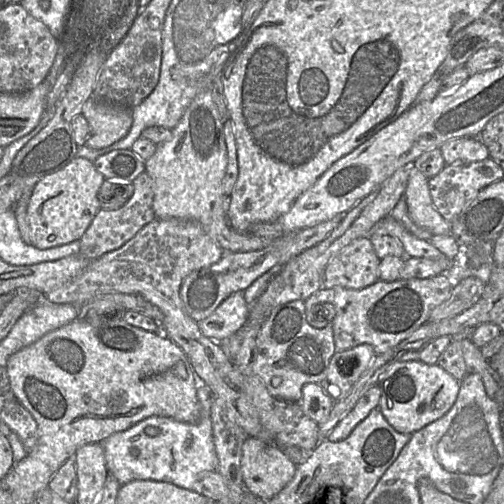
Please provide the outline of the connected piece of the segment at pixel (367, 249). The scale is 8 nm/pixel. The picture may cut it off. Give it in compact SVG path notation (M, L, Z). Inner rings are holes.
M368 235L357 238L330 259L322 286L362 289L372 285L379 280L380 260Z

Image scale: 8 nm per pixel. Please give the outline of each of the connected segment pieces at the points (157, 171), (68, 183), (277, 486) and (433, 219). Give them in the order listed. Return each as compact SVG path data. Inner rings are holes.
M211 89L197 94L185 110L180 122L172 129L172 138L164 143L156 144L157 150L145 162L145 172L153 182L153 210L156 218L192 220L198 222L210 238L225 252L249 252L266 248L272 245L280 255L280 265L304 250L316 245L325 239L341 222L344 214L337 215L330 220L302 230L286 233L276 240L266 240L248 233L239 233L233 230L228 222L228 198L223 192L223 180L227 166L227 147L224 135L224 121L213 100Z
M75 157L63 168L42 178L27 205L31 244L38 249L49 249L80 240L101 210L97 196L104 180L93 162L83 157Z
M249 436L242 447L241 472L247 492L269 501L294 477L297 465L276 445Z
M412 166L404 192L408 214L413 222L432 235L450 234L450 223L433 205L428 178Z

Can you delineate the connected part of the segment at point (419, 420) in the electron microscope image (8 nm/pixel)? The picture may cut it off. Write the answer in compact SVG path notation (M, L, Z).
M421 360L401 361L392 363L380 376L381 398L379 409L388 423L399 433L413 434L431 422L444 416L454 405L461 381L454 378L438 364L426 364Z

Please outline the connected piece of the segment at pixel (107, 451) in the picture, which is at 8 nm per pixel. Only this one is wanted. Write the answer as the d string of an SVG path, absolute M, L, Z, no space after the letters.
M199 383L197 397L201 417L196 423L184 423L162 416L151 416L127 430L117 432L101 442L109 475L121 485L134 480L167 482L202 493L201 474L218 470L218 456L210 418L213 398L209 387Z

